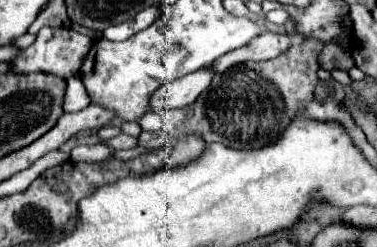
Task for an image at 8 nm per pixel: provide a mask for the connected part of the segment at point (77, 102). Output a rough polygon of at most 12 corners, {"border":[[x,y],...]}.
{"border":[[77,76],[67,80],[63,109],[79,111],[90,104]]}

